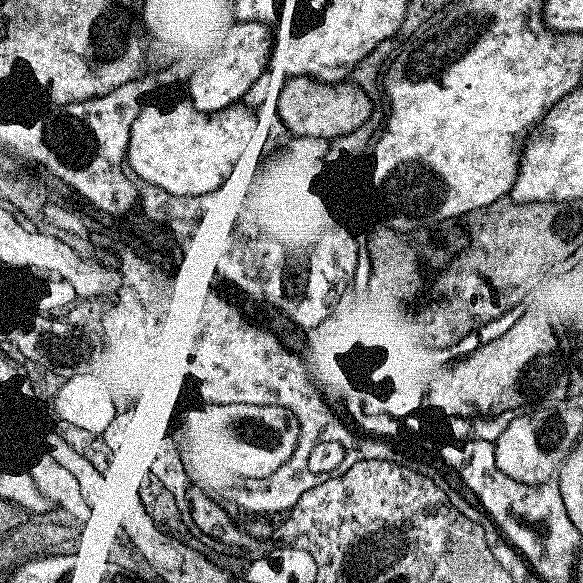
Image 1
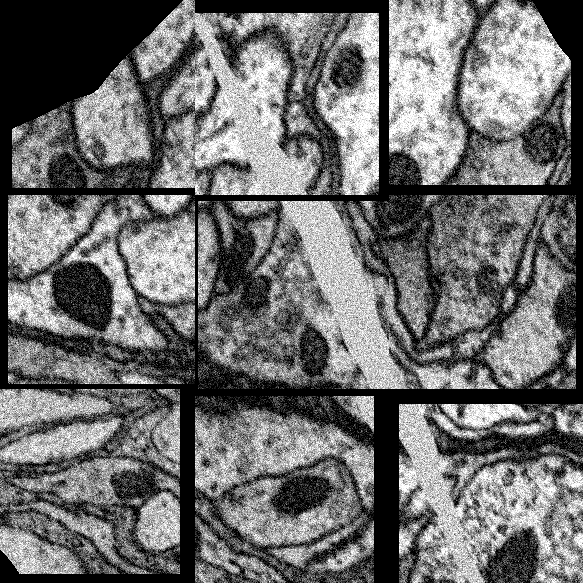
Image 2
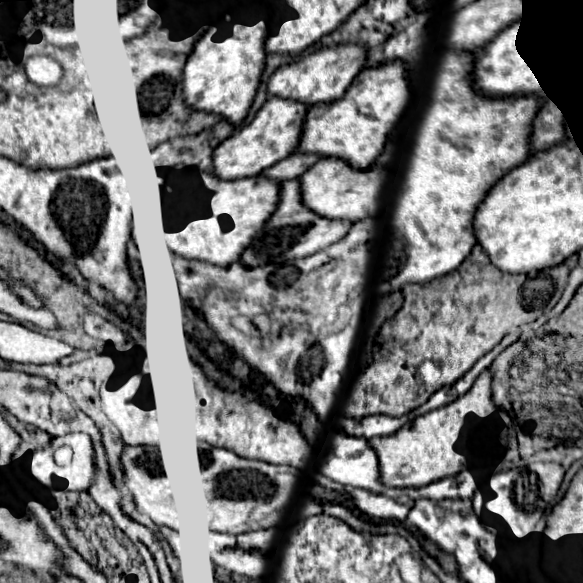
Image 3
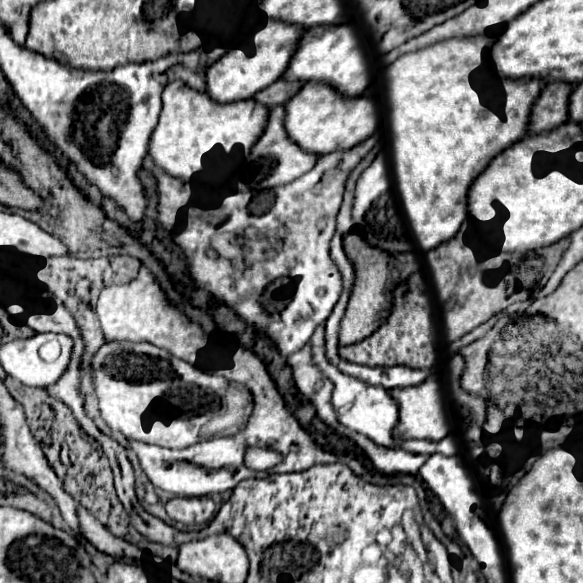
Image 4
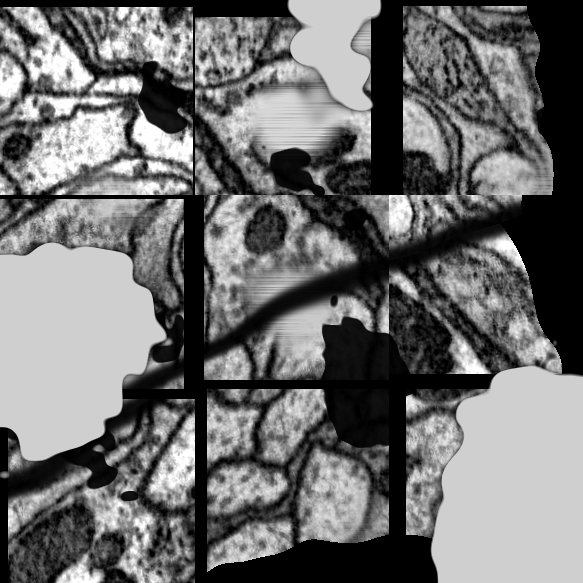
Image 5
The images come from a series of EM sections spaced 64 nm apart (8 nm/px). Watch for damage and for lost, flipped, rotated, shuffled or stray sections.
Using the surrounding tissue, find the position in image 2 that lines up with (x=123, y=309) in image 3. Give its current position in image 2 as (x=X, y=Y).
(x=162, y=366)

